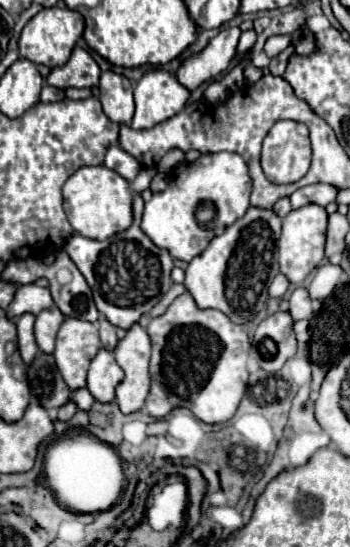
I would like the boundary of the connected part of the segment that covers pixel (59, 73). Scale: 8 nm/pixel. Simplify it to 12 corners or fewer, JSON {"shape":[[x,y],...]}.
{"shape":[[81,47],[51,69],[47,83],[59,89],[95,87],[101,69]]}

